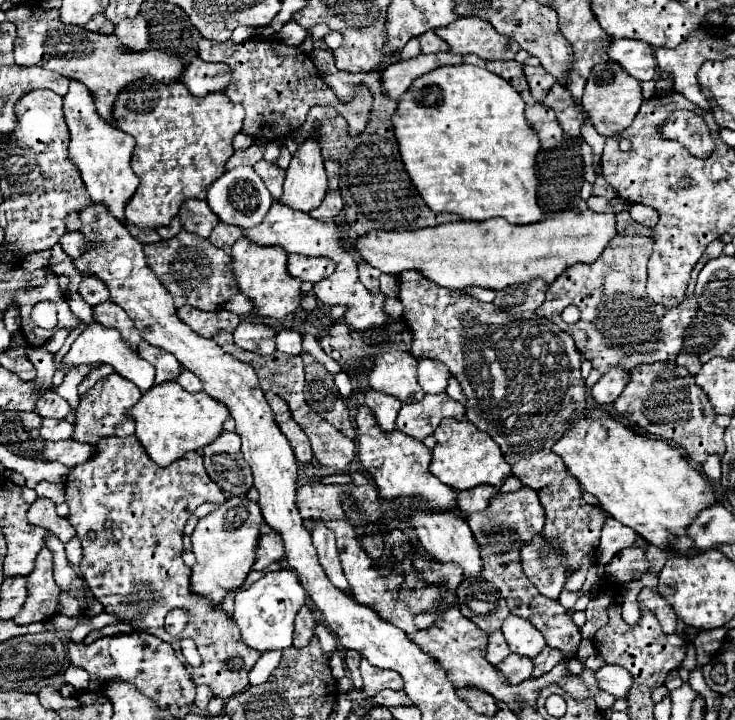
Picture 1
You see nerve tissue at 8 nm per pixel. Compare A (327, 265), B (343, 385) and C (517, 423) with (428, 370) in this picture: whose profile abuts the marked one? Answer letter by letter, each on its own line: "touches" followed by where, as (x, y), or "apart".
A: apart
B: apart
C: touches (438, 361)

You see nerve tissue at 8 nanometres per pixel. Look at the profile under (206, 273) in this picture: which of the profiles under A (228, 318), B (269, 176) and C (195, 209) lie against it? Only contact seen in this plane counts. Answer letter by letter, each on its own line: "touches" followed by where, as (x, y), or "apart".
A: touches (199, 309)
B: apart
C: touches (195, 233)

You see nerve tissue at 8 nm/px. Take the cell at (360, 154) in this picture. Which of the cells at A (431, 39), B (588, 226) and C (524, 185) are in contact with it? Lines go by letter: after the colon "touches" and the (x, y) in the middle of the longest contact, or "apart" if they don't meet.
A: apart
B: touches (406, 229)
C: touches (407, 171)

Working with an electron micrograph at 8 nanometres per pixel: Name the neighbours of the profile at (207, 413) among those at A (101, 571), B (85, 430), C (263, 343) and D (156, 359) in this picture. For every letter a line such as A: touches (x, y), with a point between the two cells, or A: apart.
A: touches (156, 462)
B: touches (131, 417)
C: apart
D: touches (165, 381)

